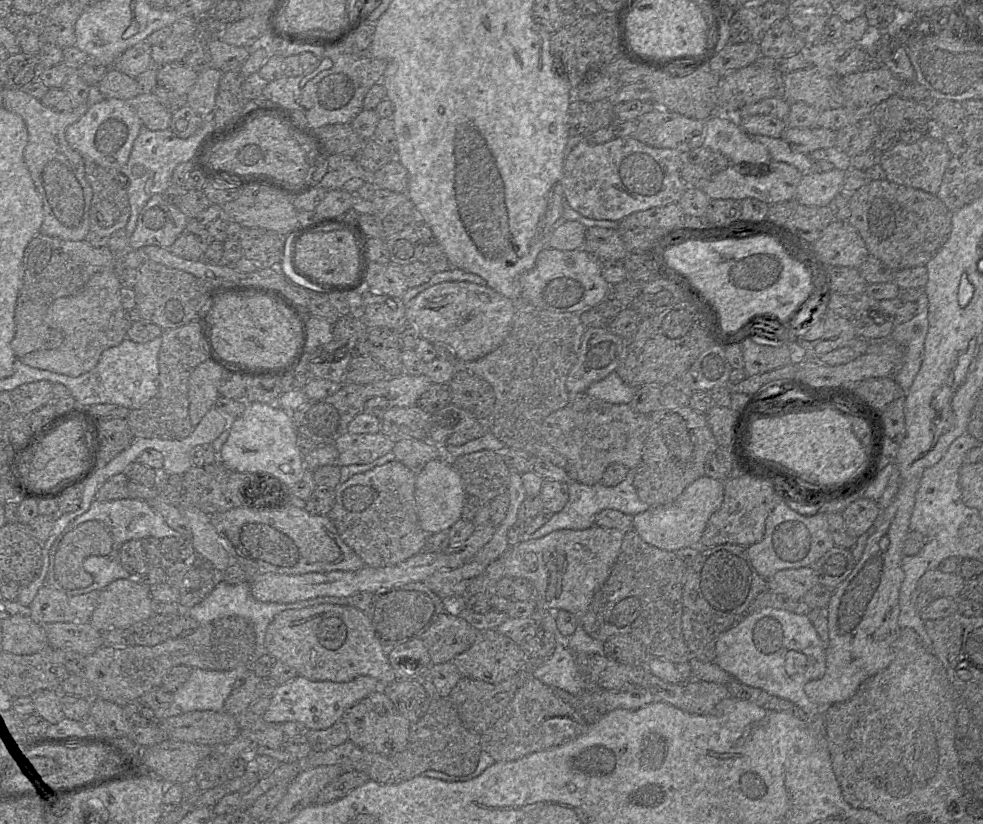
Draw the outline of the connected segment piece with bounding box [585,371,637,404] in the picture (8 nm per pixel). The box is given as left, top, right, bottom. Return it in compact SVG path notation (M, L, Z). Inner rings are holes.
M613 371L604 379L592 384L585 393L611 404L629 404L636 391L636 387L627 385L618 373Z

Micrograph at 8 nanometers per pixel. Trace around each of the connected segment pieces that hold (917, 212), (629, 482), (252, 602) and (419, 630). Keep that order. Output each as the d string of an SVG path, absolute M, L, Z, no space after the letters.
M887 179L872 180L848 194L848 221L860 233L869 254L892 271L926 266L945 244L952 228L952 212L937 197Z
M629 469L625 479L615 486L605 486L601 482L586 485L577 481L569 481L569 499L565 507L554 513L550 519L533 534L525 538L539 539L549 533L561 529L582 530L595 525L595 516L605 509L618 510L624 514L636 515L650 507L641 501L634 488L635 469Z
M221 581L200 603L189 609L183 609L183 611L186 611L186 614L198 621L200 625L208 624L230 616L238 616L249 619L254 626L256 634L255 650L253 652L254 663L256 660L267 653L265 647L266 631L275 616L286 610L303 609L320 604L348 605L348 597L325 596L294 603L261 602L253 597L249 583L241 583L236 585Z
M417 581L374 593L368 609L364 612L381 646L389 651L410 640L422 639L423 634L444 611L445 601L425 582Z

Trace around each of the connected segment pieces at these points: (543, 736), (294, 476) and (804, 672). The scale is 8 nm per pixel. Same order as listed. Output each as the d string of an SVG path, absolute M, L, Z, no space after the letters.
M531 677L518 688L502 716L480 735L480 746L481 751L489 754L495 762L514 761L567 743L584 731L584 719L557 697L553 688Z
M247 403L243 414L230 420L228 428L229 436L218 454L226 467L240 473L269 473L287 486L300 480L306 466L297 446L298 433L291 413L275 403Z
M775 608L748 615L719 636L714 663L741 683L786 699L809 714L825 713L827 707L811 701L804 690L807 682L820 679L826 670L826 648L808 615Z

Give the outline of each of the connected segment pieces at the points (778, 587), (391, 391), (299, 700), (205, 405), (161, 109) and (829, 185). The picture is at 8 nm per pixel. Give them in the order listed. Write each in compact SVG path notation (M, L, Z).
M801 567L780 570L767 583L768 591L801 600L806 592L818 584L818 580L811 567Z
M404 374L388 378L387 398L392 406L409 407L418 404L420 397L432 385L432 380L425 374Z
M297 675L291 681L277 687L262 719L275 724L299 722L308 730L324 730L342 721L349 708L380 688L378 681L370 676L359 676L349 682L332 682L311 681Z
M206 359L191 373L188 380L188 411L193 426L199 424L205 414L214 407L219 395L223 370Z
M140 93L131 102L142 127L151 131L170 128L171 115L154 95L154 93Z
M835 168L828 172L803 173L794 200L809 206L828 206L843 191L846 173Z

